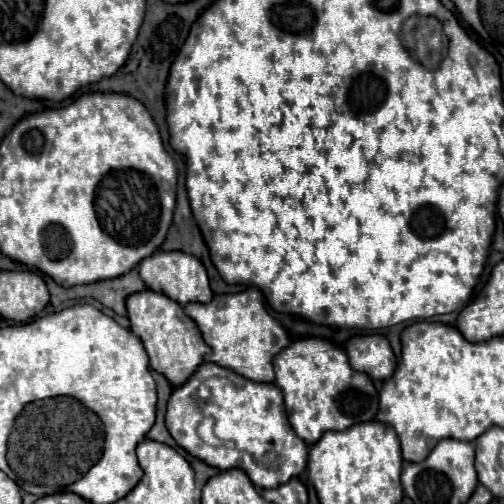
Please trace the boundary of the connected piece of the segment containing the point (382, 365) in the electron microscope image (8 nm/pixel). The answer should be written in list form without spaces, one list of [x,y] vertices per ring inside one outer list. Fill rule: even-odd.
[[[355,335],[347,341],[345,351],[355,371],[365,371],[371,379],[389,379],[395,371],[395,355],[383,335]]]

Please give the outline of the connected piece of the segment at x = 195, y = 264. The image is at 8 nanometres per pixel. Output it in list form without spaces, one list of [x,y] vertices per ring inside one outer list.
[[[157,251],[153,255],[149,255],[149,259],[143,259],[139,263],[139,275],[145,281],[145,285],[157,293],[163,293],[171,299],[175,299],[181,305],[187,305],[191,301],[197,303],[209,303],[213,293],[209,289],[209,279],[207,279],[207,271],[203,267],[203,263],[183,251]]]

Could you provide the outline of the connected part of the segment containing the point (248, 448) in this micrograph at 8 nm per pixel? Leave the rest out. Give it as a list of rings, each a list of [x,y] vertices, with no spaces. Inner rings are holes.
[[[201,363],[201,367],[197,367],[197,371],[177,389],[173,389],[173,395],[181,395],[181,405],[183,411],[177,411],[181,423],[179,425],[167,425],[171,437],[177,441],[177,445],[181,445],[187,453],[199,457],[201,461],[205,461],[211,467],[217,469],[243,469],[249,479],[255,483],[255,487],[259,489],[273,489],[281,483],[287,483],[291,477],[299,477],[305,471],[307,465],[307,443],[297,437],[297,433],[291,429],[289,421],[287,421],[287,413],[283,407],[283,395],[281,389],[275,383],[255,383],[245,379],[243,375],[233,373],[231,369],[225,369],[217,363]],[[205,417],[213,417],[215,419],[215,431],[217,437],[227,441],[223,447],[211,447],[207,443],[203,443],[197,435],[197,425],[205,419]]]

